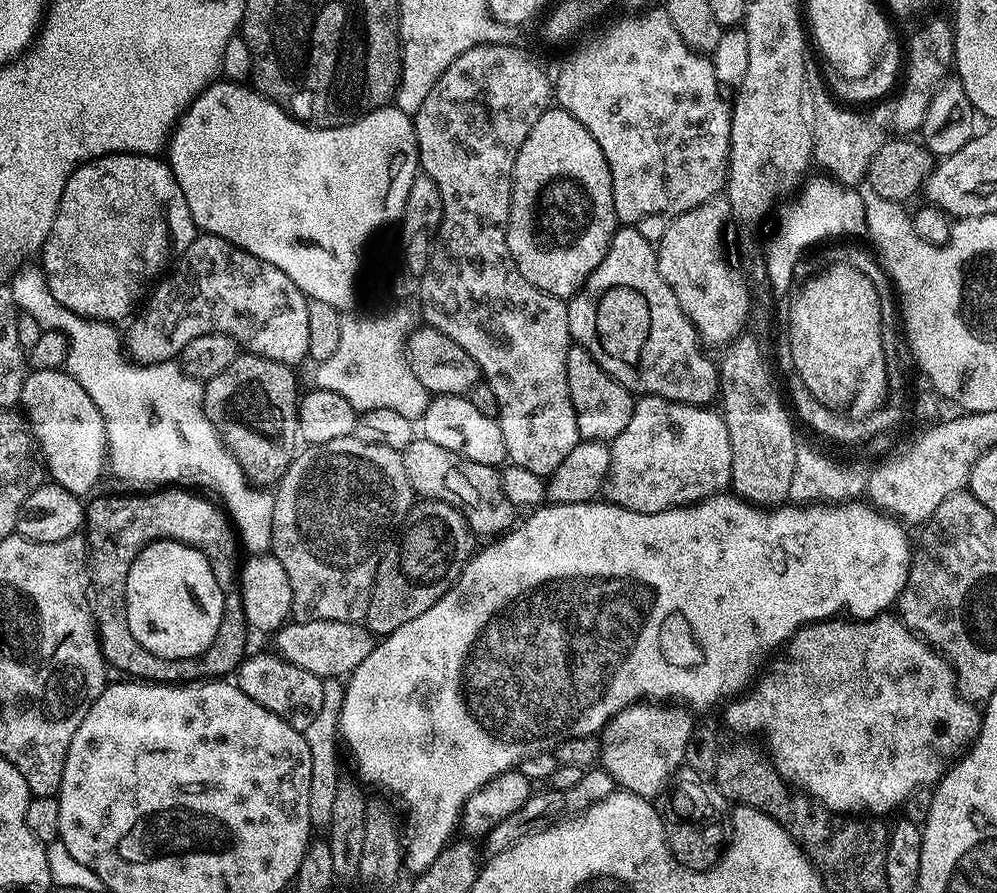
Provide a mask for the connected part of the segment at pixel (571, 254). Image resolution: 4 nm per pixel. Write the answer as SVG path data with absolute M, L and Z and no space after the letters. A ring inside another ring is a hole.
M559 106L549 108L546 114L542 114L542 118L538 118L538 122L534 122L526 142L522 142L516 165L512 171L512 205L508 215L508 249L522 274L522 278L526 278L526 282L538 286L538 290L542 290L551 296L561 298L575 296L578 289L586 282L586 278L590 278L590 274L600 265L602 258L608 253L608 247L617 227L618 221L614 210L614 190L610 178L610 166L602 154L602 146L598 146L598 142L594 142L590 130L586 130L586 126L582 126L582 122L578 122L578 118L574 118Z

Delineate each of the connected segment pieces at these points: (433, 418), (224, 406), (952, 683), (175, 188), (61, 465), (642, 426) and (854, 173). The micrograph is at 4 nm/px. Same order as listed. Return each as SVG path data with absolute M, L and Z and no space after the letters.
M433 395L422 417L422 436L423 439L434 442L434 446L442 446L470 462L500 466L508 460L508 451L506 442L502 438L499 419L481 414L467 395Z
M238 354L222 374L203 385L204 413L220 435L224 449L238 462L253 486L275 486L298 451L296 376L289 365L270 358Z
M881 614L872 617L871 620L855 618L817 620L816 623L805 624L797 630L783 645L783 652L784 656L777 655L763 669L764 677L762 672L754 684L756 700L765 708L764 744L772 755L770 764L793 789L807 794L817 804L823 804L825 808L837 814L871 814L873 817L880 818L883 817L883 812L892 812L895 808L897 811L910 793L939 784L949 768L976 743L976 738L980 734L981 709L973 701L961 695L952 665L927 640L917 636L911 628L908 628L899 615Z
M115 152L112 156L100 156L70 174L70 182L66 182L66 190L62 190L60 204L56 207L54 226L38 260L44 263L42 272L48 277L50 294L54 294L66 310L86 320L117 322L123 316L133 315L145 291L144 283L155 281L181 252L185 252L190 242L196 240L197 235L190 206L186 206L186 194L182 194L182 186L178 186L171 167L159 155L135 156L133 152Z
M41 368L29 371L24 378L22 394L20 395L23 415L28 426L36 437L40 455L46 465L46 472L55 483L61 484L68 492L81 498L100 480L100 471L106 468L106 453L108 451L108 435L102 414L98 406L82 390L82 386L67 370L42 370Z
M640 396L633 403L626 430L610 441L610 470L604 479L603 499L626 510L658 514L667 508L678 508L723 493L732 483L730 434L723 415L712 410L708 406L680 404L661 396Z
M816 104L816 108L812 108L812 128L816 128L816 139L812 141L815 163L820 163L833 176L831 179L841 185L860 186L865 183L870 162L889 139L888 127L891 129L894 124L891 111L876 112L873 116L863 116L860 112L863 111L849 110L844 106L828 108L828 104Z

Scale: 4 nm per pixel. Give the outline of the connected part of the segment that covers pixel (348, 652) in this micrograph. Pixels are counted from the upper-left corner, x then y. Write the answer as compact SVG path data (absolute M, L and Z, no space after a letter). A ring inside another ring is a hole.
M311 620L288 622L275 633L275 651L294 666L321 678L347 678L371 654L373 633L360 622Z

